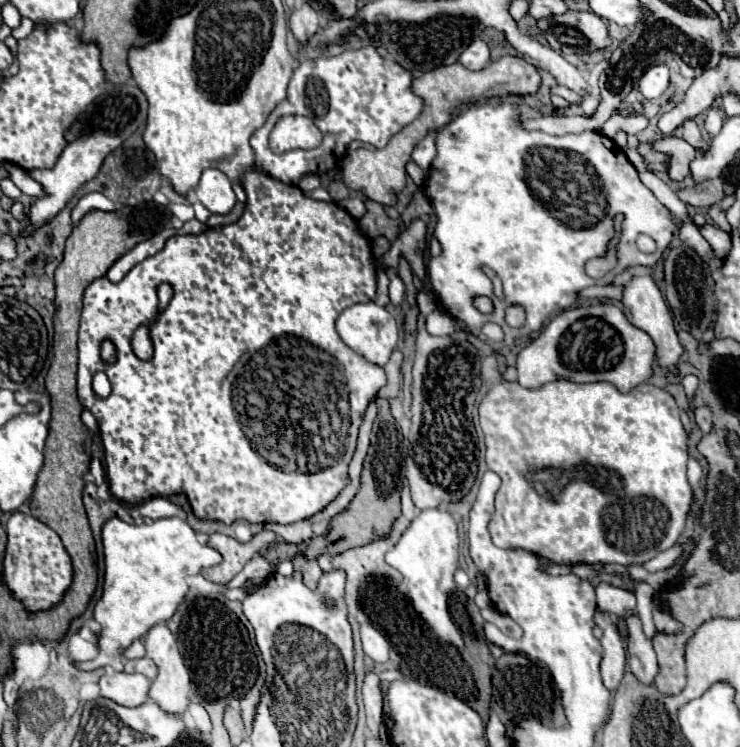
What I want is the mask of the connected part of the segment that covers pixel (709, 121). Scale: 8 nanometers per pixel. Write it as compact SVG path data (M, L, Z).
M714 109L714 111L708 113L708 117L706 117L706 129L708 129L710 137L714 137L720 131L722 123L724 123L724 113L720 109Z

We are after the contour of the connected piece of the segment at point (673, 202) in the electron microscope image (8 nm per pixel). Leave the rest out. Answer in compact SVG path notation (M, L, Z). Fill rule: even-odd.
M644 171L644 173L640 173L640 179L642 179L642 183L658 197L658 201L660 201L662 205L666 205L676 217L694 223L692 217L688 215L688 209L684 207L684 201L682 201L660 177L656 177L652 171Z

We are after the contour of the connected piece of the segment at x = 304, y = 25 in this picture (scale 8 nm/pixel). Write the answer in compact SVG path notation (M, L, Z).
M304 3L300 9L294 9L290 15L290 29L300 43L306 43L320 29L316 11L308 7L308 3Z

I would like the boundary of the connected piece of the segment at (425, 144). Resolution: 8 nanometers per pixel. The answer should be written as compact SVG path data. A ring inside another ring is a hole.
M428 133L428 137L422 139L422 141L414 147L414 151L412 151L412 161L414 161L420 169L424 169L424 171L430 169L434 157L436 157L436 143L434 143L434 139L436 139L436 133Z

